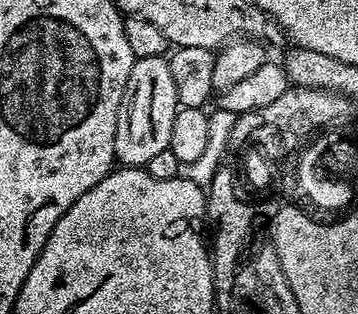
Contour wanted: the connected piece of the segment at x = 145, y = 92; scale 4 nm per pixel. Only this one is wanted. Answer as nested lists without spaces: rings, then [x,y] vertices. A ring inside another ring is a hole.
[[[166,56],[135,59],[124,98],[118,107],[114,159],[122,166],[145,166],[148,158],[170,147],[172,122],[179,110],[176,84]]]

